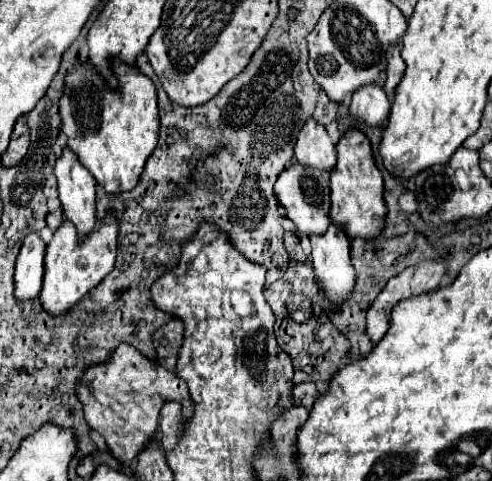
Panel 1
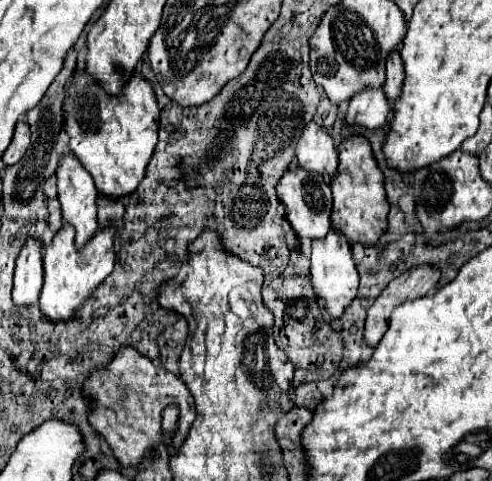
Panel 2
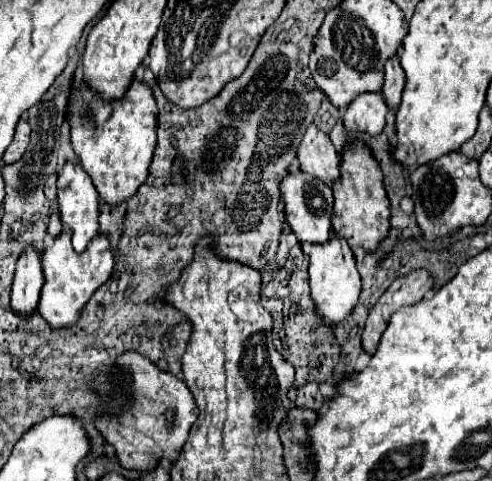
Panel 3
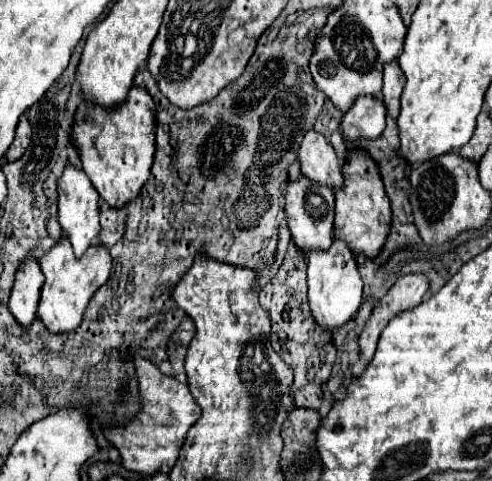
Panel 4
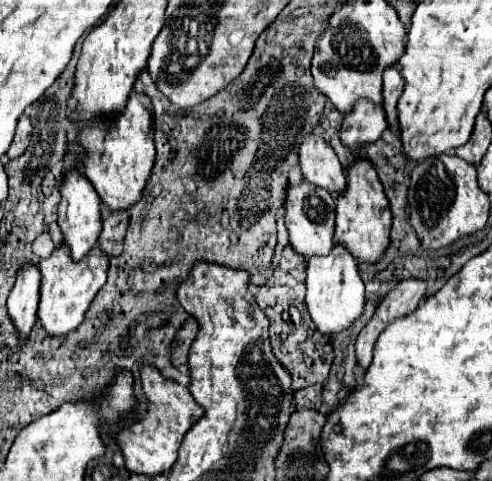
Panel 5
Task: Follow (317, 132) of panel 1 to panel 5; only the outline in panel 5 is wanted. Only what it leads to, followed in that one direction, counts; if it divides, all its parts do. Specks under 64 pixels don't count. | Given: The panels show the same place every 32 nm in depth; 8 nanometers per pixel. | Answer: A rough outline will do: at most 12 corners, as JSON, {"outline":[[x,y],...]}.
{"outline":[[314,132],[300,144],[306,180],[334,196],[346,176],[332,146]]}

